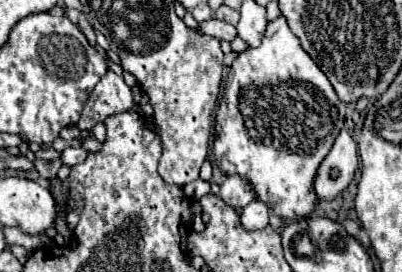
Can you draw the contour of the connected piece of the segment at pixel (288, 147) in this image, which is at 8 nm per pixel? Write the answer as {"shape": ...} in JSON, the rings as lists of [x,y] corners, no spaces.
{"shape":[[[277,17],[267,25],[265,37],[257,49],[245,49],[231,65],[231,73],[223,93],[223,113],[217,117],[217,131],[213,135],[213,155],[223,175],[241,175],[251,181],[255,199],[267,203],[273,213],[285,221],[299,221],[315,211],[315,173],[323,157],[345,123],[345,103],[339,101],[325,73],[303,51],[299,39],[291,33],[285,17]]]}

